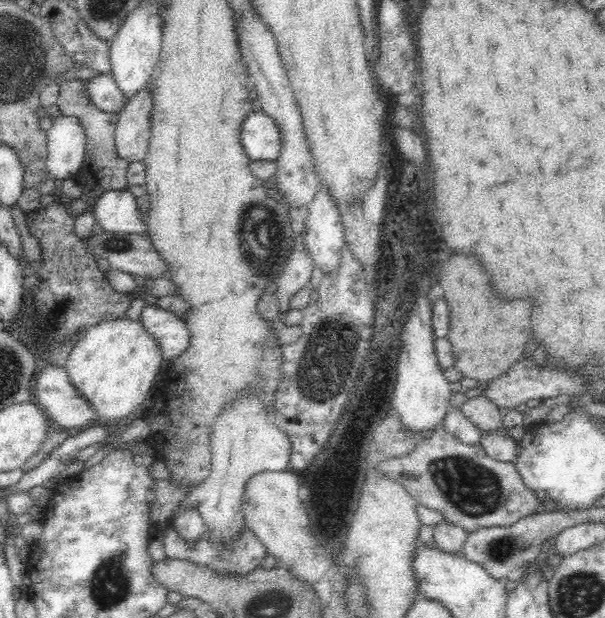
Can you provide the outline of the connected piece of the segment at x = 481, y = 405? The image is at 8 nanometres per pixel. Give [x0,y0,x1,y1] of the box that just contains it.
[458,396,505,434]

